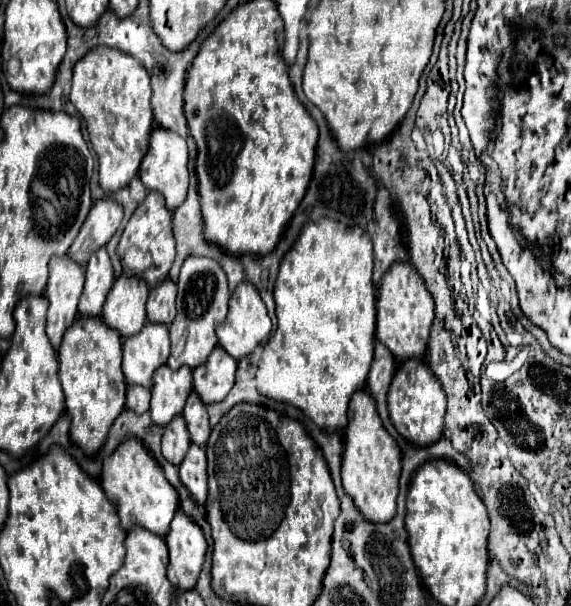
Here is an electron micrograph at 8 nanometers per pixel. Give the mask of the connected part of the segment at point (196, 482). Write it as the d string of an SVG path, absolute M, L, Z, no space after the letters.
M190 444L186 458L178 466L178 470L180 470L180 480L190 490L194 502L202 506L206 502L206 494L208 494L204 448L198 444Z

